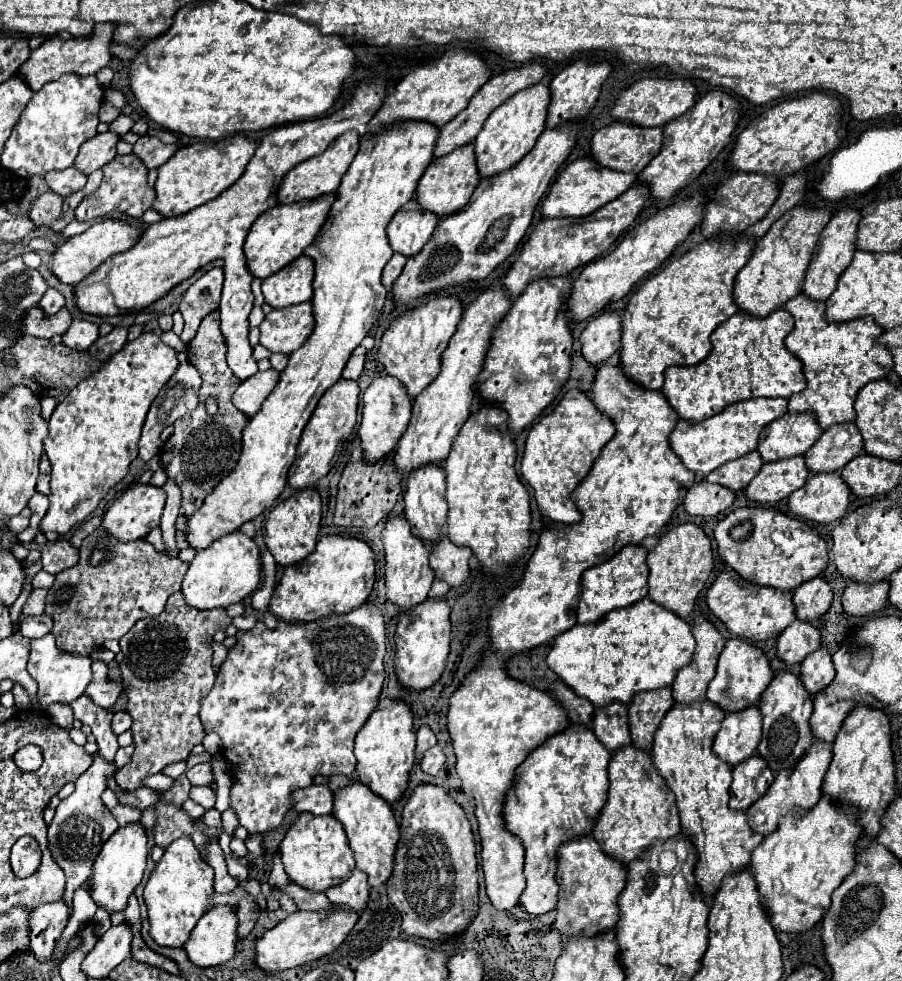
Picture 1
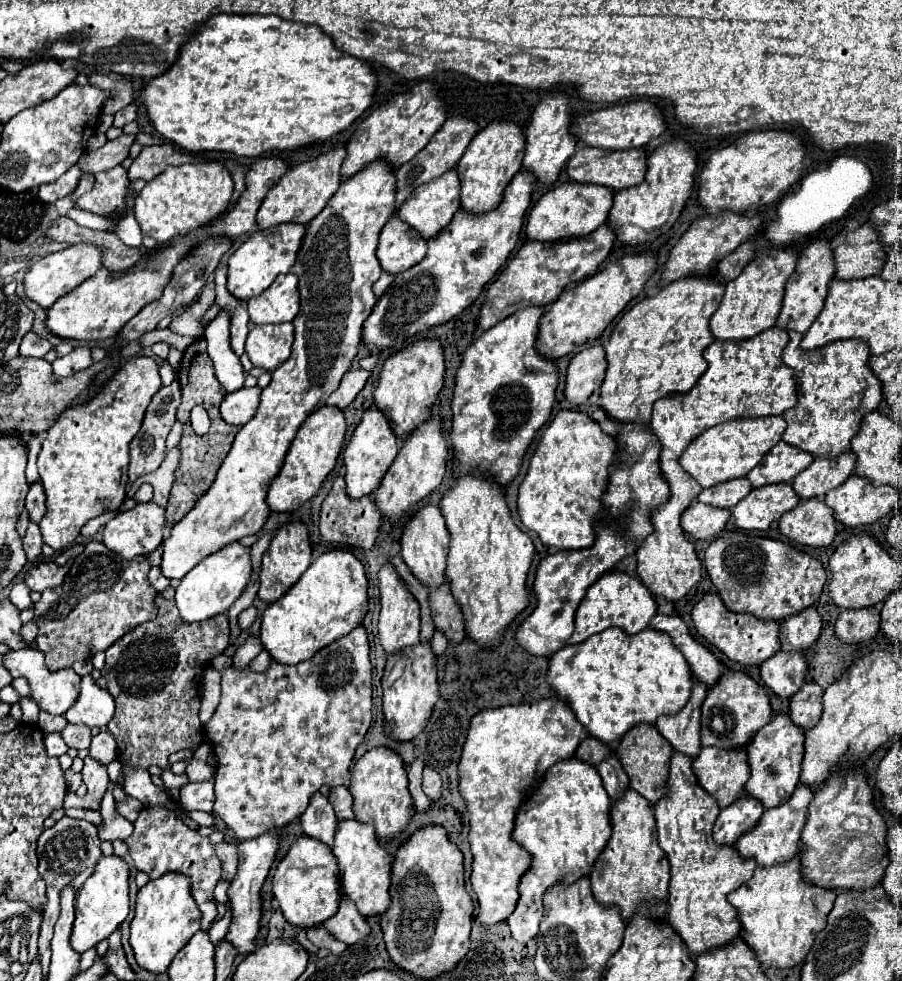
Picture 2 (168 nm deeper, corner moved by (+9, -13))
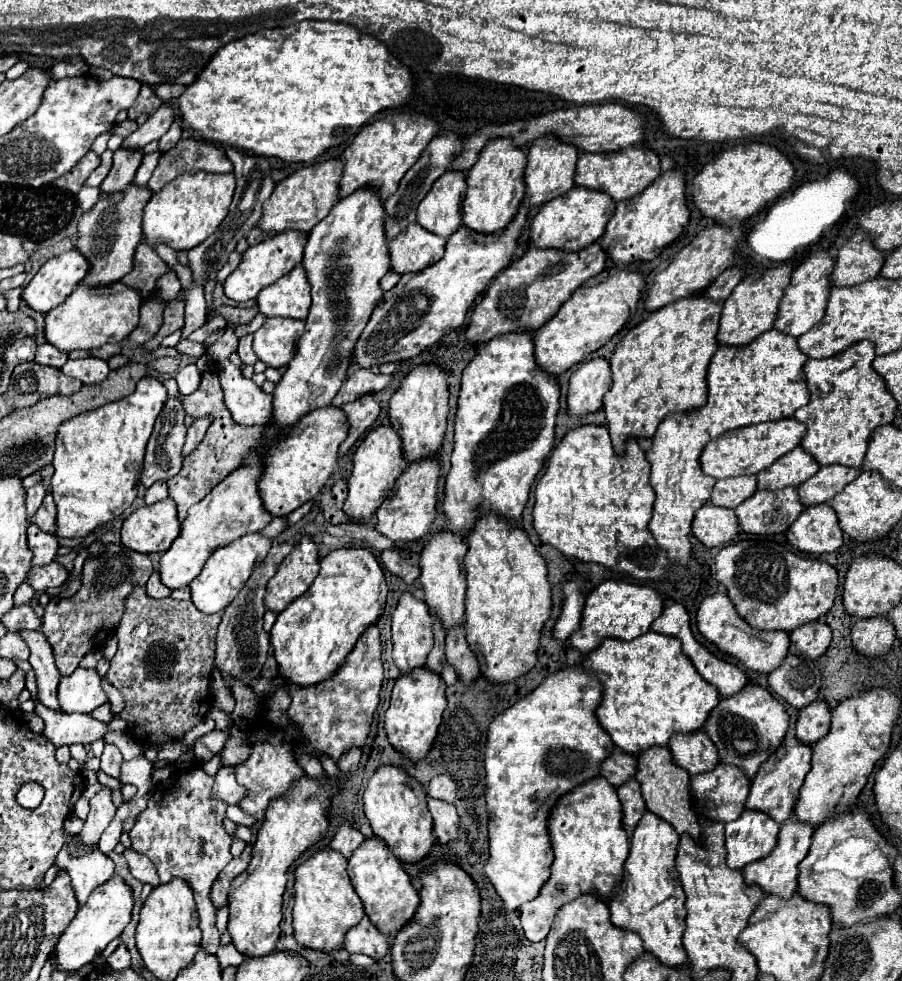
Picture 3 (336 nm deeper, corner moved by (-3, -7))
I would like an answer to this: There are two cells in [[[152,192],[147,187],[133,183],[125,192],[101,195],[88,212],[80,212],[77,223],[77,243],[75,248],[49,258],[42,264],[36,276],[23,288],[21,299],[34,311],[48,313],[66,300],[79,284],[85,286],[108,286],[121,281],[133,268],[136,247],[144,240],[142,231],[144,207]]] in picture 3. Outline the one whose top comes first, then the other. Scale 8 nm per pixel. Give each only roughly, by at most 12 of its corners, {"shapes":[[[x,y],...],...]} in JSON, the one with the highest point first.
{"shapes":[[[133,183],[80,212],[75,250],[85,286],[133,268],[152,192]],[[75,249],[49,259],[21,294],[42,313],[90,271]]]}

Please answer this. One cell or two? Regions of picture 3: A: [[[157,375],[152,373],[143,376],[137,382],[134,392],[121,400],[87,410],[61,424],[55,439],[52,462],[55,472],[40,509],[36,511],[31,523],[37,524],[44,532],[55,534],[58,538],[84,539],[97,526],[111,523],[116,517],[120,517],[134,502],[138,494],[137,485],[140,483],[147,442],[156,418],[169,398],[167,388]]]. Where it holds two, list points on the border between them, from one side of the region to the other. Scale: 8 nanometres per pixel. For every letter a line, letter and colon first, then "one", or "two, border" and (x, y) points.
A: two, border (48, 489), (51, 491), (56, 508), (55, 533)

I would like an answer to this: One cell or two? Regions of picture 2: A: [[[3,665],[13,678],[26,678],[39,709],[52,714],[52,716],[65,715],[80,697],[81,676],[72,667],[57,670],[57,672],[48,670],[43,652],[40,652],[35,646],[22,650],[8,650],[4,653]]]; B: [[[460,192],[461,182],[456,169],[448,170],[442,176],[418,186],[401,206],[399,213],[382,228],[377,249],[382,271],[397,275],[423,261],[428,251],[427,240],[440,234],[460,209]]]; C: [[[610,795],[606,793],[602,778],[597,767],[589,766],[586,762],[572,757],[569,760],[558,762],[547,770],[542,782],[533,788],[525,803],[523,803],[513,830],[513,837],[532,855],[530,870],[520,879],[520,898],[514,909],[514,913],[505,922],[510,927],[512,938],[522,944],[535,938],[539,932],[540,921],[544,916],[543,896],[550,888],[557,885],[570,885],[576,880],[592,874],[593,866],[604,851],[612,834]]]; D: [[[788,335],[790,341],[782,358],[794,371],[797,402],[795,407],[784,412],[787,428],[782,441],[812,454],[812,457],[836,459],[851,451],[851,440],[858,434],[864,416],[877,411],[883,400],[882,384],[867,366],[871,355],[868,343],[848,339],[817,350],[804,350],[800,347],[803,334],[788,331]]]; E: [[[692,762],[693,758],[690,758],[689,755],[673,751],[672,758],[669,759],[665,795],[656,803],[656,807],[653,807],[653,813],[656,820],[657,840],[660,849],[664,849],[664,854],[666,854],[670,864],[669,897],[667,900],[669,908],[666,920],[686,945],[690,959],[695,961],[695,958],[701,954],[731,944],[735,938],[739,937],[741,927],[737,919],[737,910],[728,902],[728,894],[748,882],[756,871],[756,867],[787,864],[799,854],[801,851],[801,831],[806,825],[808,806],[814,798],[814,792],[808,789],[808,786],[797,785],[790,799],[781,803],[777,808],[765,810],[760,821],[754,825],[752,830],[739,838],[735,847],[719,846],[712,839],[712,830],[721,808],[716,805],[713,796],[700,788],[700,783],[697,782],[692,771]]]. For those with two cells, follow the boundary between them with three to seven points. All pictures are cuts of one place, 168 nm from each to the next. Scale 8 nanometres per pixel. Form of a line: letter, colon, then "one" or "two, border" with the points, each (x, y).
A: one
B: two, border (395, 216), (411, 225), (426, 241)
C: one
D: one
E: two, border (735, 847), (743, 857), (752, 858), (757, 866)

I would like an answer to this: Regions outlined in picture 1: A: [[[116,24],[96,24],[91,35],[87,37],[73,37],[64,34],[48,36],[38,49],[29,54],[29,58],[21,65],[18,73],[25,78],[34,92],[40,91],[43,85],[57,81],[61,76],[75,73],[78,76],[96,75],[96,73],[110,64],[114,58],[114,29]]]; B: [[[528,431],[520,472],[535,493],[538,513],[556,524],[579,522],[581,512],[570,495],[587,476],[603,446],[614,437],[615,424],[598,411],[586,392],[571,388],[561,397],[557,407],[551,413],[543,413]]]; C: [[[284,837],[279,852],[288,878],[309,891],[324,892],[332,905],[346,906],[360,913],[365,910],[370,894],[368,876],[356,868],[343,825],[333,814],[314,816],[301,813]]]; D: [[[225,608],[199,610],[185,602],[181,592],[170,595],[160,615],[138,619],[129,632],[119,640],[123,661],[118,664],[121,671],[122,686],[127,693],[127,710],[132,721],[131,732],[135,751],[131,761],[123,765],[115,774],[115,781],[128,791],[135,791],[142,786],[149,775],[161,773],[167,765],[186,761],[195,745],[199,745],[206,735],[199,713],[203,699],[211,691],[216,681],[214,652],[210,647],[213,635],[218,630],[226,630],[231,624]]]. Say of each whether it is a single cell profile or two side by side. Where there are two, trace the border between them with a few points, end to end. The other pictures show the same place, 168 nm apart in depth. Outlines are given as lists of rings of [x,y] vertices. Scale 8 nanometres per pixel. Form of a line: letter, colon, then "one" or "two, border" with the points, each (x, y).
A: one
B: one
C: two, border (356, 868), (345, 880), (339, 884), (334, 884), (324, 892)
D: one

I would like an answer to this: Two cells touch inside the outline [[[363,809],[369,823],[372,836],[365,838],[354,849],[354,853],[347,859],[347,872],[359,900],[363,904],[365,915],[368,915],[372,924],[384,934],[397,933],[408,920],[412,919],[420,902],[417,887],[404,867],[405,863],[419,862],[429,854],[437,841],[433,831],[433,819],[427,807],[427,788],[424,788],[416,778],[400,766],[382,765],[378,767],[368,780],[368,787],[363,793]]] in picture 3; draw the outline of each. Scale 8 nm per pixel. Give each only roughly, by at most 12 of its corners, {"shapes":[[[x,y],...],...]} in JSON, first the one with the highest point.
{"shapes":[[[400,766],[368,780],[372,833],[403,863],[437,841],[427,788]],[[378,836],[347,872],[378,930],[397,933],[420,902],[417,887]]]}

